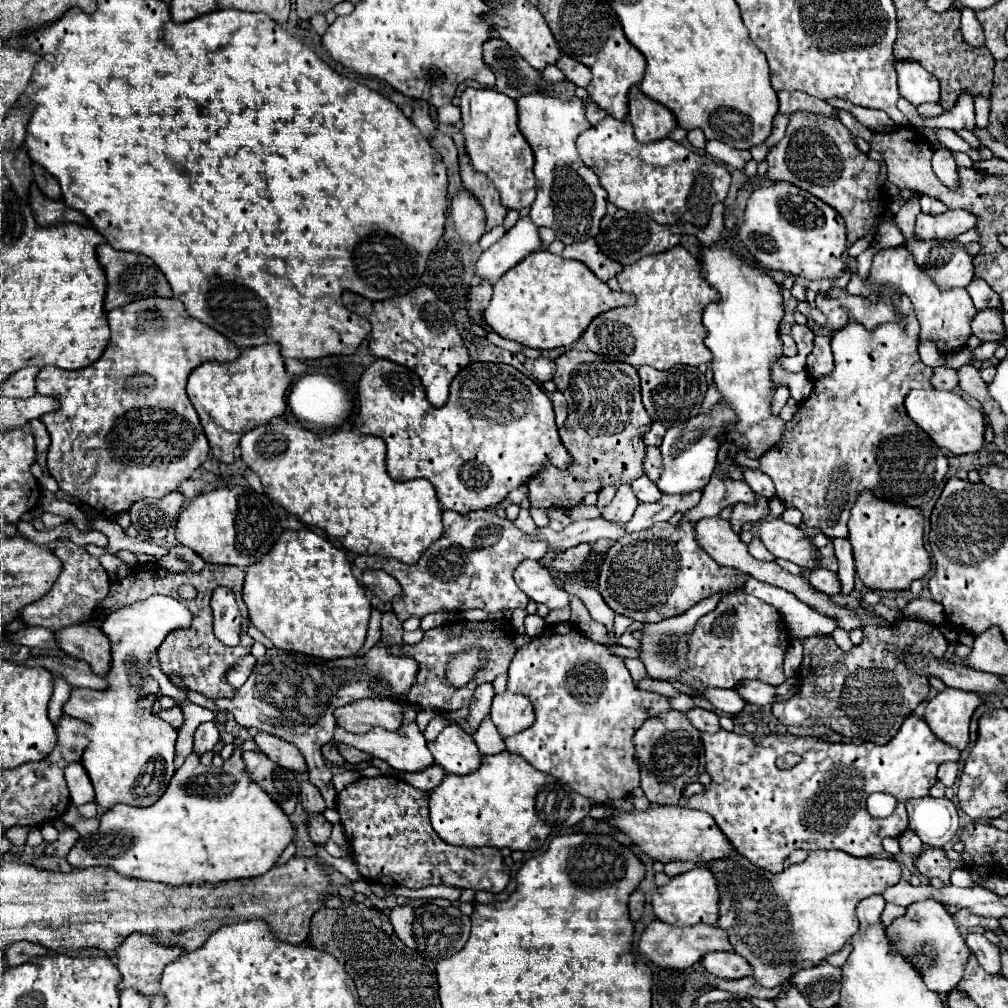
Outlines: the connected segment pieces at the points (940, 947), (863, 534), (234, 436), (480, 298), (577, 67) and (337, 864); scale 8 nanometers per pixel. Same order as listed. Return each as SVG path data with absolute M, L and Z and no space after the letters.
M928 900L910 904L906 914L890 924L888 934L892 936L892 942L898 946L900 954L912 958L912 964L922 972L928 990L948 994L950 990L956 988L964 962L968 958L968 946L960 936L952 914L942 902Z
M862 494L852 506L848 530L856 574L870 590L908 590L914 578L922 578L930 570L930 556L924 548L924 516L920 510L886 504L872 498L872 494Z
M276 342L246 348L234 362L204 362L198 368L194 368L188 378L188 398L200 416L200 422L202 422L204 434L210 442L210 450L212 450L214 458L220 462L232 464L234 462L232 454L234 454L234 448L238 446L242 434L256 426L268 424L270 418L280 416L284 412L288 388L290 388L290 376L284 368L284 358L280 356L280 344L276 344Z
M476 278L472 280L472 290L470 290L470 308L468 308L468 316L472 318L472 322L480 324L484 330L490 330L488 324L483 320L483 312L488 307L493 294L493 287L490 282L476 282Z
M566 54L560 56L560 60L556 62L556 66L558 66L558 68L564 72L564 76L566 76L570 82L574 82L576 86L586 88L588 82L590 82L590 78L592 78L590 70L588 70L584 64L580 64L580 62L574 60L574 58L568 58Z
M314 845L317 856L322 858L326 863L330 864L334 869L338 870L350 881L361 879L361 874L358 871L356 863L352 859L344 860L330 856L322 846Z

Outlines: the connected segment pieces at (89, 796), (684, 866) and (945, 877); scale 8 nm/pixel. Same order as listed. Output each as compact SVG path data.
M72 762L64 768L64 778L70 790L70 802L74 806L80 806L84 802L92 802L94 800L94 788L92 782L84 770L84 766L80 762Z
M674 860L674 862L668 862L668 864L664 866L664 872L666 872L668 876L676 876L676 874L682 874L682 872L686 872L686 870L692 870L692 868L694 868L692 862Z
M926 848L918 858L916 858L916 868L922 876L926 878L940 878L944 884L950 884L950 872L954 868L960 868L954 860L950 860L944 850L932 850Z

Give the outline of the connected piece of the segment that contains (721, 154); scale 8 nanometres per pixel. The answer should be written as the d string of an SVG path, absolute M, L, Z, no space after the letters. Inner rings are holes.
M708 140L706 142L706 152L710 156L714 156L716 160L732 166L732 168L738 168L742 170L744 164L750 160L750 152L748 150L738 150L738 148L732 148L728 144L722 144L718 140Z

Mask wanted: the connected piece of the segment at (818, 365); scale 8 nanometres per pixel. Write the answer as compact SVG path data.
M814 336L814 350L808 354L806 370L812 378L824 378L834 370L832 352L830 352L830 336Z

